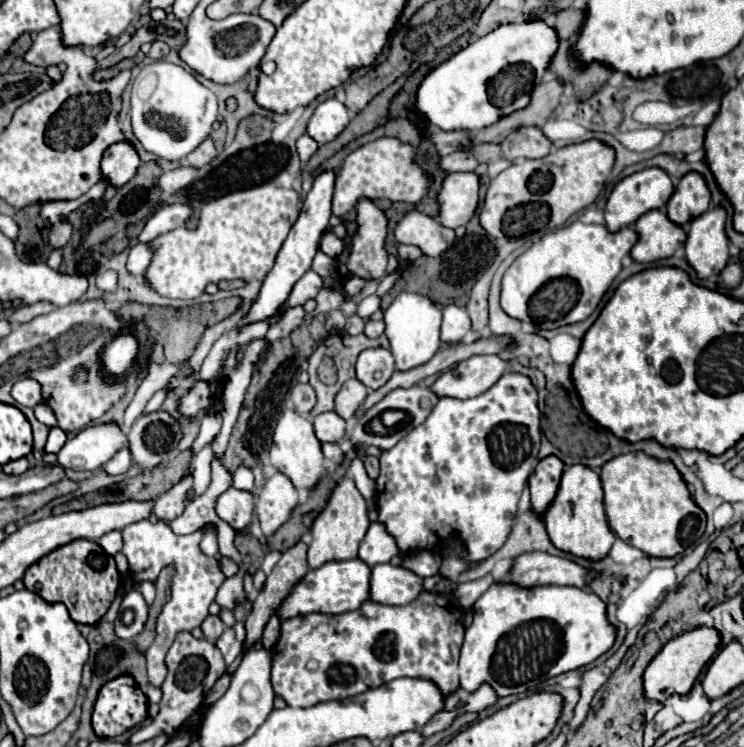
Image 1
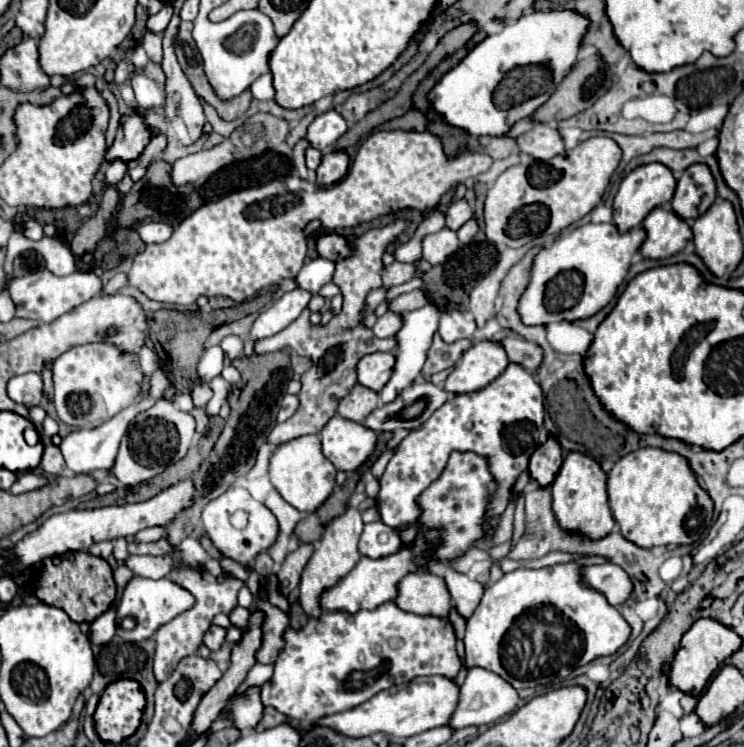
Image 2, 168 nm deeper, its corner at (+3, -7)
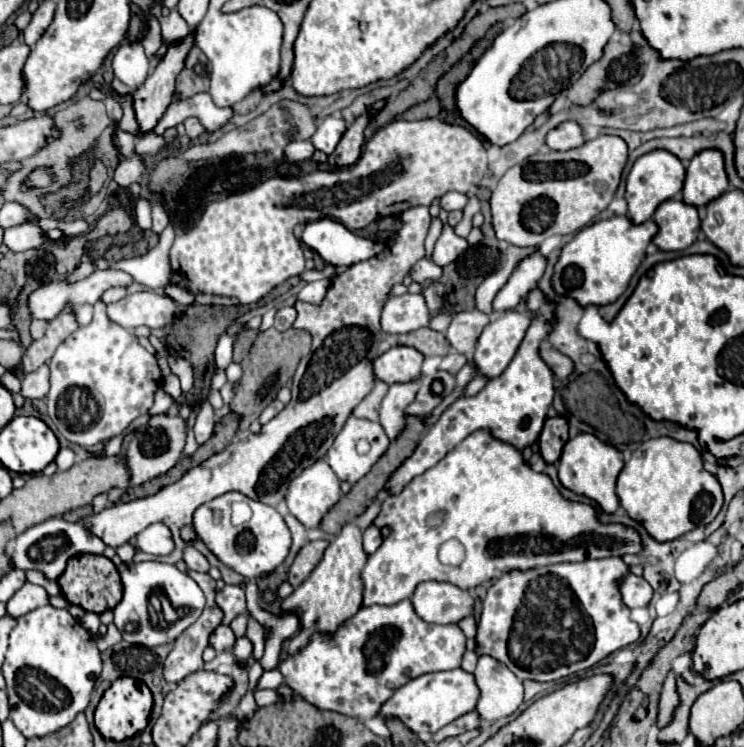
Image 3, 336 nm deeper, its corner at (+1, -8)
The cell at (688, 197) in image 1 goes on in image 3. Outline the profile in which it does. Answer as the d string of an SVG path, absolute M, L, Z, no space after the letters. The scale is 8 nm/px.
M702 150L692 158L686 170L684 202L704 206L728 190L728 176L724 170L724 156L720 150Z

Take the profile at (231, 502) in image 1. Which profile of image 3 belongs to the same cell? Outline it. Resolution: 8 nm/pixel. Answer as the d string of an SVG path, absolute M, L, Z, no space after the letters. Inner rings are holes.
M228 492L222 494L202 506L196 508L194 516L192 516L192 528L196 532L196 536L206 544L206 548L228 568L232 568L234 572L242 574L244 578L258 578L262 574L274 572L288 556L290 546L292 546L292 538L290 538L290 530L284 522L284 518L276 512L276 508L266 506L262 502L256 502L240 492ZM234 502L246 502L252 508L252 518L242 526L232 526L230 522L230 506ZM244 532L250 532L250 536L244 536Z

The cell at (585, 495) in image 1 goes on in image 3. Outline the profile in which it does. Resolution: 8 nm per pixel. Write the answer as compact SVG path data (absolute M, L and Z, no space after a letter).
M580 432L566 442L562 448L562 456L558 460L558 478L572 492L584 494L600 504L604 512L616 512L618 494L616 494L616 478L624 468L624 456L610 444L604 444L598 436Z

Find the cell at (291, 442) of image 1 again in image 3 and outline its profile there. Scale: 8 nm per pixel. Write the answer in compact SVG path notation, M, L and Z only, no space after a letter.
M318 460L318 464L312 464L290 482L286 504L304 528L318 528L340 496L340 480L324 460Z

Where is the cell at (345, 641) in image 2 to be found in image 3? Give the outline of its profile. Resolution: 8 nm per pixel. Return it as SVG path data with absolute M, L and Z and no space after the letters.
M402 600L392 606L362 606L358 614L346 620L346 624L342 624L342 628L338 628L338 632L332 638L326 638L324 634L314 634L312 642L300 654L286 658L278 666L278 670L284 674L284 684L288 684L306 702L346 716L370 720L378 716L382 704L400 686L428 672L458 668L464 652L466 636L458 626L428 624L414 612L410 600Z

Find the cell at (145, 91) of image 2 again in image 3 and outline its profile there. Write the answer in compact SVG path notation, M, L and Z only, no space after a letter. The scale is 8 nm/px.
M122 42L112 58L114 76L126 86L140 86L148 76L148 56L140 42Z

